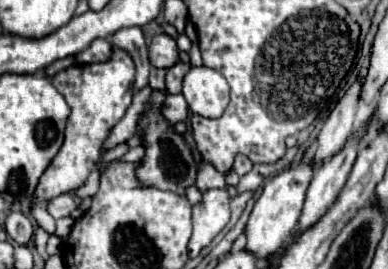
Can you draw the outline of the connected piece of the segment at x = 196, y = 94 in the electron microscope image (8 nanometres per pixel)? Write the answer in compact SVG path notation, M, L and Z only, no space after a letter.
M191 68L183 80L183 96L193 114L219 118L229 104L229 84L213 68Z

